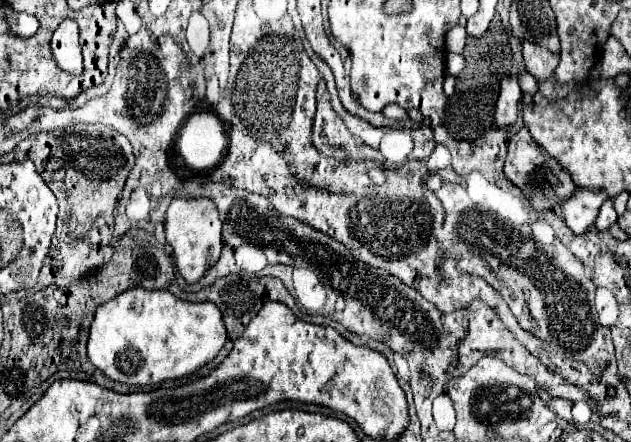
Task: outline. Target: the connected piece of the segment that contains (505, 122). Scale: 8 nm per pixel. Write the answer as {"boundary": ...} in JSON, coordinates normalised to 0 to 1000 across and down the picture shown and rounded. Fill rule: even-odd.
{"boundary":[[[799,170],[792,183],[792,215],[783,256],[789,292],[805,292],[808,283],[818,278],[824,251],[824,224],[827,224],[827,201],[821,192],[821,179],[811,170]]]}

